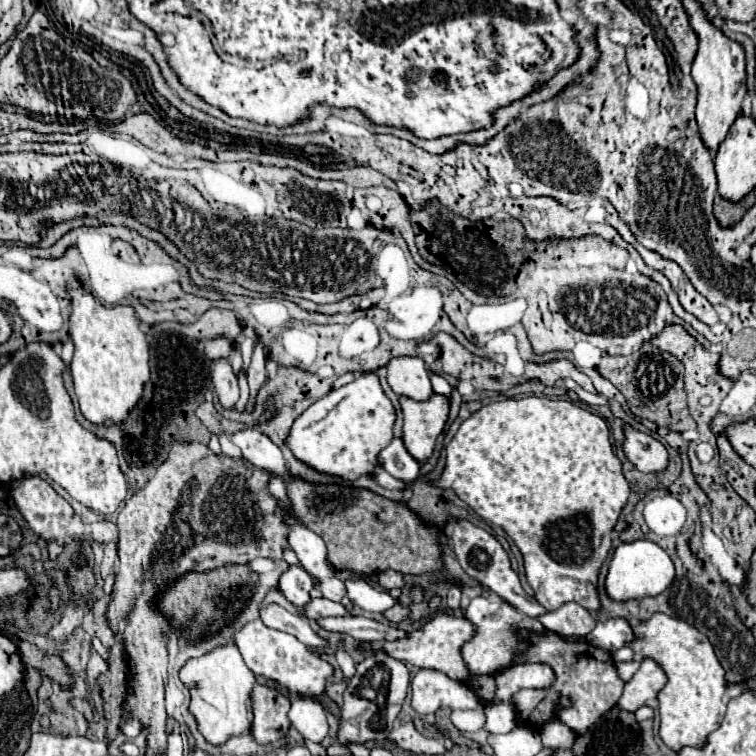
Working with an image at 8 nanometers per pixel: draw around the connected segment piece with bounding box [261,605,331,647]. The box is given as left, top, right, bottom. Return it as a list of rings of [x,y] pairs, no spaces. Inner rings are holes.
[[[267,605],[261,609],[261,621],[273,629],[279,631],[287,631],[291,635],[295,635],[301,643],[309,645],[309,647],[323,647],[323,645],[331,645],[325,637],[321,637],[319,633],[315,633],[309,623],[289,611],[285,611],[279,605]]]

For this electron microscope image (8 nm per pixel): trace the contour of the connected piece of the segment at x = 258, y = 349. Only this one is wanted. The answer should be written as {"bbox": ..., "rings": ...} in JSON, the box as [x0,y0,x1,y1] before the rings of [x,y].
{"bbox":[247,339,267,409],"rings":[[[257,339],[255,347],[253,347],[253,355],[251,355],[251,365],[247,369],[247,379],[249,379],[249,389],[251,389],[251,399],[247,403],[247,409],[253,407],[253,399],[261,387],[261,383],[265,383],[267,379],[267,369],[265,369],[265,347],[263,341]]]}

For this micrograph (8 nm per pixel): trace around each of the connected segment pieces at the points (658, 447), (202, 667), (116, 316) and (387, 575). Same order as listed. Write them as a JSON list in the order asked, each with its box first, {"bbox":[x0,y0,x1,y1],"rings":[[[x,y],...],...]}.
[{"bbox":[623,423,669,473],"rings":[[[627,423],[623,425],[623,433],[625,433],[623,453],[633,463],[635,469],[643,473],[659,473],[667,469],[669,455],[667,455],[665,445],[659,439]]]},{"bbox":[181,645,256,745],"rings":[[[235,645],[219,647],[199,659],[191,659],[181,671],[181,681],[191,687],[189,711],[199,723],[199,731],[213,745],[223,745],[231,735],[239,735],[249,729],[249,713],[245,699],[256,683],[255,674],[245,665]]]},{"bbox":[67,283,149,423],"rings":[[[79,283],[77,287],[67,287],[67,293],[71,297],[71,317],[69,317],[69,331],[75,343],[75,353],[71,359],[71,373],[75,383],[75,393],[79,397],[79,409],[85,415],[85,419],[93,423],[113,423],[113,421],[125,421],[127,413],[137,405],[137,401],[143,395],[143,385],[149,381],[149,345],[145,339],[145,333],[139,329],[139,319],[135,315],[135,309],[129,305],[113,305],[107,307],[99,303],[93,293],[85,287],[85,283]]]},{"bbox":[377,569,405,589],"rings":[[[387,569],[383,573],[377,575],[377,583],[383,587],[383,589],[403,589],[405,587],[405,575],[399,573],[399,571],[393,571],[393,569]]]}]

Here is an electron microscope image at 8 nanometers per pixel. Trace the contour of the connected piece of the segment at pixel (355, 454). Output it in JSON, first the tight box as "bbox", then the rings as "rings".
{"bbox":[287,371,395,479],"rings":[[[375,371],[359,375],[355,381],[331,389],[315,401],[295,423],[287,437],[293,455],[317,471],[355,479],[363,473],[373,473],[377,457],[393,439],[395,409],[387,399]]]}

